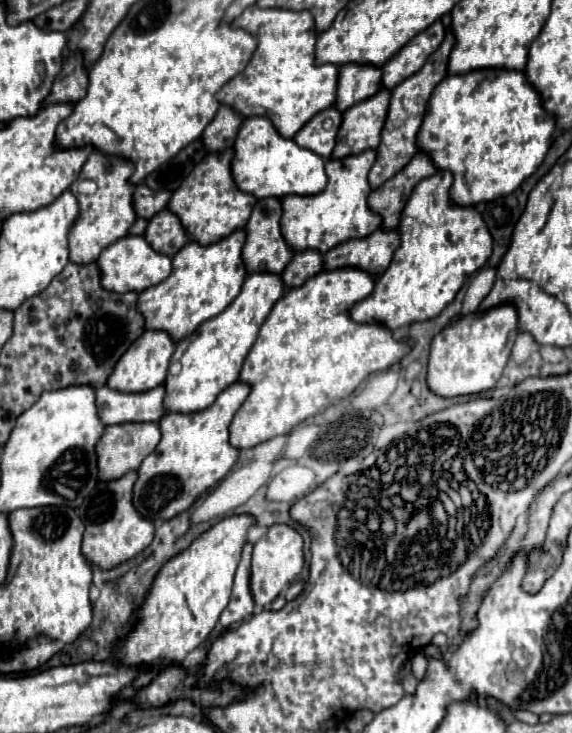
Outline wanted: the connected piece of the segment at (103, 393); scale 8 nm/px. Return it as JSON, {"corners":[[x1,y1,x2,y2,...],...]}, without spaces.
{"corners":[[159,385,151,391,143,391,143,393,123,393,123,391,115,391,109,387,99,387,99,417,103,417,105,425,117,425,123,421,159,421,167,409,163,405,165,401,165,387]]}

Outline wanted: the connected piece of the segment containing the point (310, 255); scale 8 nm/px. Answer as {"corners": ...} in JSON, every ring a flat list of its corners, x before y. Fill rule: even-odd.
{"corners":[[305,249,293,255,291,263,285,267,281,277,285,285,291,289,291,287,303,285,307,277,313,277,315,273,321,273,321,271,323,271,323,253,317,249]]}

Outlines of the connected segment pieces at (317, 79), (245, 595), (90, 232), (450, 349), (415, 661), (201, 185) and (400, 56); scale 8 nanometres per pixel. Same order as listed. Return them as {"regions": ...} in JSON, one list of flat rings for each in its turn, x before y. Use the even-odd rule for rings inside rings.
{"regions":[[[251,5,233,21,233,25,255,35,259,45,245,71,233,77,217,93,221,103,233,107,243,117,271,117,283,137,295,137,313,115,335,105,339,67,331,63,315,63,317,33,313,15,309,11,261,9]],[[247,541,243,547,243,555,241,555,241,563,237,567,237,575,235,575,235,585,233,585,233,593,229,599,229,605,225,607,225,611,219,617,219,623,227,629,239,621,243,621,245,617,249,617,255,609,251,591,249,591,249,563,251,563,251,549,253,543]],[[93,151,87,163,81,169,79,181,81,179,93,179,97,183,97,193,95,195,81,195,77,193,77,183,71,185,71,191,75,193,79,201,79,221,75,221,75,229,71,229,69,237,69,249,71,249,71,261,73,263,91,263,99,257,99,253,115,243,117,239,123,239,129,235,129,229,133,227,137,219,137,211,133,205,133,193,135,187,129,177,135,173,135,165,121,157,121,155,107,155,103,151]],[[499,305,485,313,473,313,469,317,455,317,431,343,427,385,445,399,459,395,475,395,495,387,519,335,517,311,513,305]],[[417,653,417,655,411,659,411,669,413,669,413,675,415,675,417,679,423,679,425,667,427,667,427,659,425,659,421,653]],[[233,149,221,153,217,151,207,153,207,157,189,173,189,177,183,179,183,185,179,185,179,189,173,193,169,201,167,209,181,219,189,237,199,241,201,245,215,243,231,235,235,229,243,229,249,221,253,205,257,203,253,195,237,189,229,167,231,159,233,159]],[[435,21,435,25,415,35,391,61,383,65,383,87,393,89,397,83,417,73,425,65,427,57,439,49,443,39,445,27,441,21]]]}

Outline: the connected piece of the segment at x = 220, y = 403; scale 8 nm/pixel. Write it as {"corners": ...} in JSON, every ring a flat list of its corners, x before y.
{"corners":[[237,381,223,389,215,403,195,413,167,413,161,427,157,449,145,457,139,467,139,479,133,489,133,505,153,521,165,521,187,511,201,493,215,487,237,463,241,451,229,443,229,425,251,393,251,385]]}

